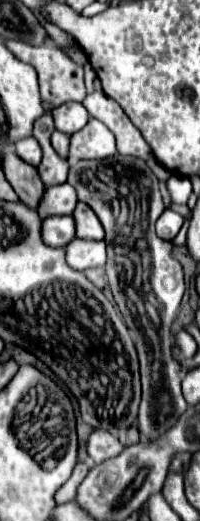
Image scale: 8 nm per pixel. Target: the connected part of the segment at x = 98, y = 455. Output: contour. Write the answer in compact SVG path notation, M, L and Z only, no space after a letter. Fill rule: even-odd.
M105 429L93 431L89 437L89 443L87 443L87 451L95 463L103 463L105 459L117 457L123 449L125 449L125 445L121 445L121 441Z

